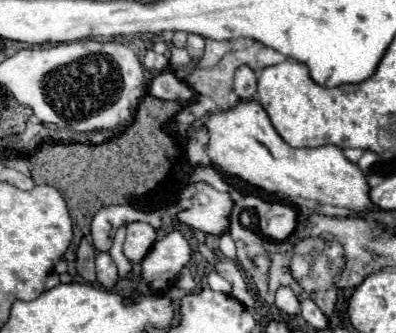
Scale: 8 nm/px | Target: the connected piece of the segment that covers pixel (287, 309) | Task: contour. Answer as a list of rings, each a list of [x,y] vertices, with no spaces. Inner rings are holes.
[[[280,287],[280,289],[276,291],[276,301],[274,301],[274,305],[276,305],[282,313],[286,313],[286,315],[296,315],[296,313],[300,313],[298,297],[294,295],[294,291],[292,291],[290,287]]]

